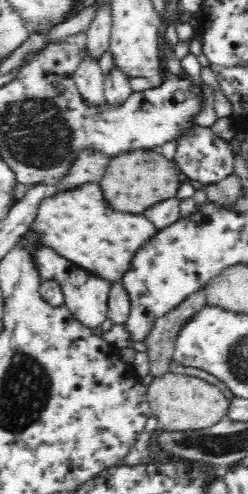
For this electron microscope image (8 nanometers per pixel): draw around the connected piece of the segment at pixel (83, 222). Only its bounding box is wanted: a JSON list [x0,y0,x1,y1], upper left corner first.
[29,180,157,284]

